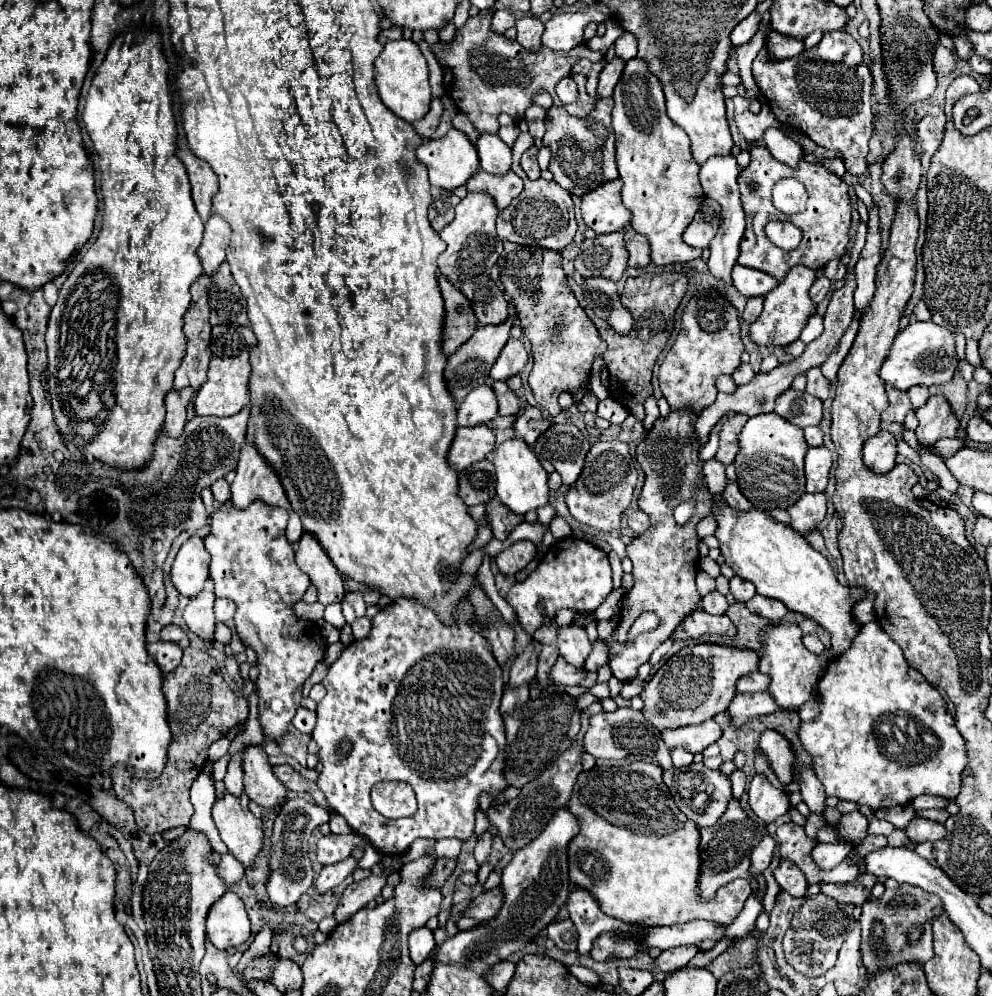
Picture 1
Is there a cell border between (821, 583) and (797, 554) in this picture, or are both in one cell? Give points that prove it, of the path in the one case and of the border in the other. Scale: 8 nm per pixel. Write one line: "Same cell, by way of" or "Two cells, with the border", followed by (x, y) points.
Same cell, by way of (809, 569)

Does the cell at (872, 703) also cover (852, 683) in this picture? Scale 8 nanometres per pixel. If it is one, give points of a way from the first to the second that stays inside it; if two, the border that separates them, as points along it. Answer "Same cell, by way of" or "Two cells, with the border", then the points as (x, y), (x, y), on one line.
Same cell, by way of (861, 689)

